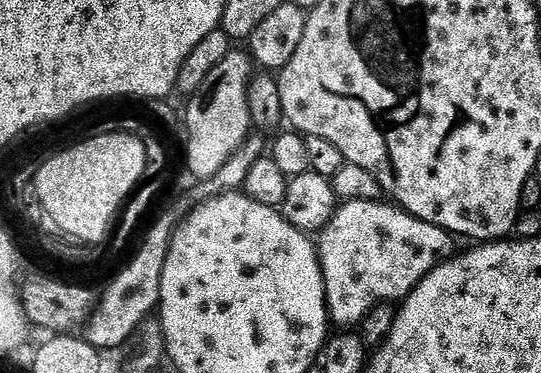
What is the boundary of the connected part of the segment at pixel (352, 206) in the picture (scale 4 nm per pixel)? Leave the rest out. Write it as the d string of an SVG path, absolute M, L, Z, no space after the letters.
M349 200L340 203L335 216L317 236L317 251L322 262L325 292L327 294L327 315L332 325L341 324L342 329L362 325L371 311L384 302L402 302L411 289L445 260L456 255L456 237L436 224L418 220L398 206L383 204L376 200Z

